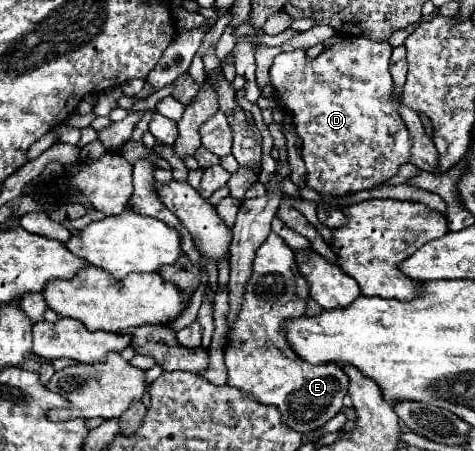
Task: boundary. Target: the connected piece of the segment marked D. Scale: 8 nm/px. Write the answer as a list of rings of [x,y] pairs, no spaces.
[[[353,37],[325,49],[313,61],[307,61],[305,51],[281,53],[269,69],[277,99],[295,117],[295,129],[303,139],[307,185],[323,197],[371,189],[409,161],[411,141],[393,99],[389,59],[387,41]]]

